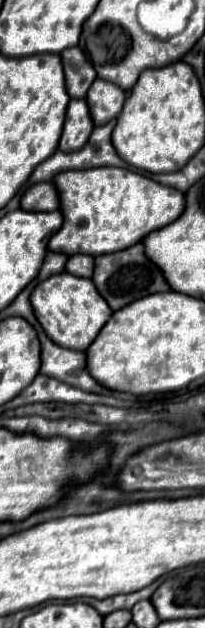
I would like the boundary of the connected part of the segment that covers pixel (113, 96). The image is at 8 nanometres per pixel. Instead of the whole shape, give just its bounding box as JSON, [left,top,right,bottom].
[85,79,125,125]

